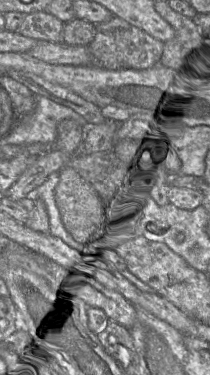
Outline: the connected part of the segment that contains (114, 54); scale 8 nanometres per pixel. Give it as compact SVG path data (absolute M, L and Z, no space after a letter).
M113 17L110 21L96 25L95 37L88 48L93 56L93 66L108 70L143 70L160 64L164 44L165 42L152 37L124 19Z

